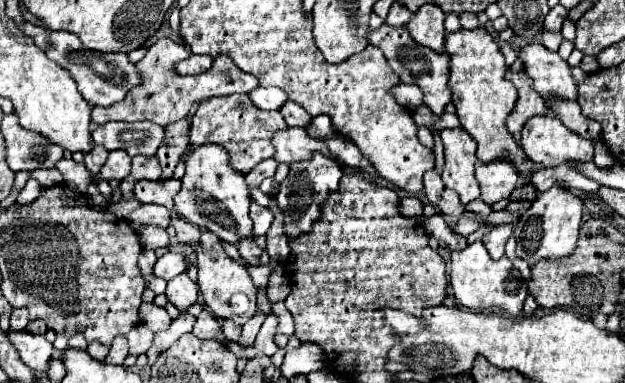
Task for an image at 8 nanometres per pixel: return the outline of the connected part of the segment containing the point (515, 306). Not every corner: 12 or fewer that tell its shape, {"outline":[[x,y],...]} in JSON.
{"outline":[[480,240],[450,254],[450,284],[468,310],[522,312],[526,280]]}

